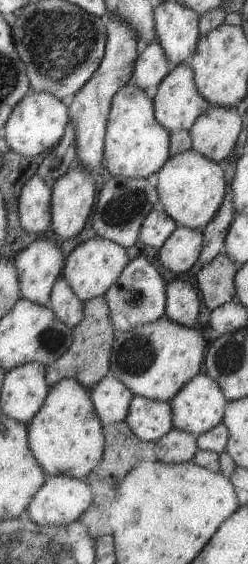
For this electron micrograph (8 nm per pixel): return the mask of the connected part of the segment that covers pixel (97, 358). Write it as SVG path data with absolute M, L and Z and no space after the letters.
M97 296L82 302L83 317L72 328L71 345L51 365L45 367L45 379L49 387L60 379L75 379L84 388L91 390L102 378L109 375L109 356L115 331L110 320L110 311L104 296Z

